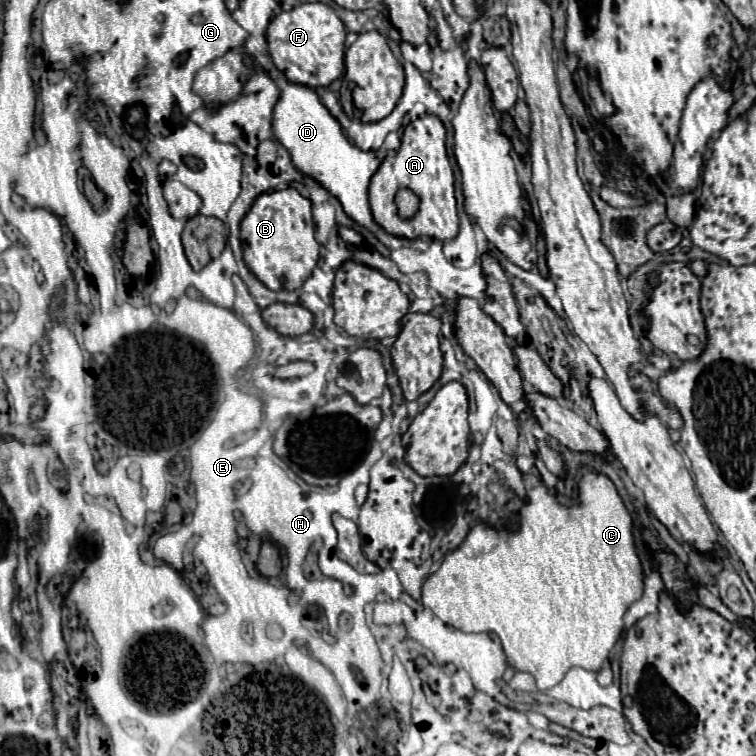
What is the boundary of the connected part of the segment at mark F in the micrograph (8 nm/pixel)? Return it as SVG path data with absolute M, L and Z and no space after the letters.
M304 3L292 11L276 15L266 31L266 41L274 65L290 83L308 87L330 87L344 73L346 29L332 7L324 3Z

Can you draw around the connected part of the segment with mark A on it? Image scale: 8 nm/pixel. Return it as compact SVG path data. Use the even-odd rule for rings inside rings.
M436 115L412 121L402 133L402 145L382 161L382 167L370 181L370 209L374 221L396 237L416 239L422 235L448 241L458 233L458 215L454 199L454 175L446 155L446 129ZM408 187L420 197L420 211L412 219L400 219L394 207L396 189Z

